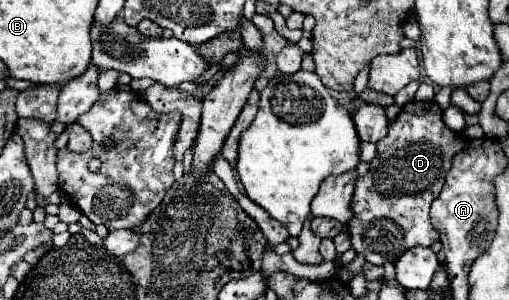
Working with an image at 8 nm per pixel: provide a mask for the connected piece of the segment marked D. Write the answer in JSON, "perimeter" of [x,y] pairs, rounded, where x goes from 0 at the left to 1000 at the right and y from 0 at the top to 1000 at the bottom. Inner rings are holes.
{"perimeter":[[[806,337],[798,343],[778,403],[766,410],[762,450],[739,477],[739,530],[731,530],[719,583],[703,590],[699,637],[688,677],[692,730],[684,737],[684,777],[692,830],[711,850],[731,883],[754,883],[758,870],[774,877],[794,837],[809,823],[845,823],[861,803],[861,777],[845,743],[845,683],[864,650],[872,597],[888,557],[896,510],[912,497],[916,470],[884,437],[868,403],[868,363],[857,337]]]}

